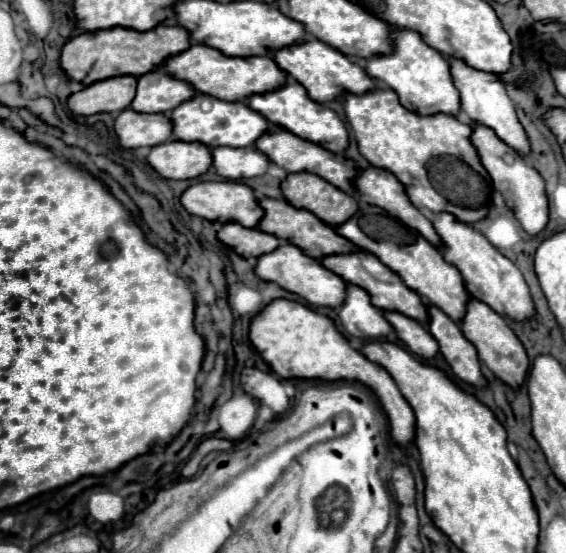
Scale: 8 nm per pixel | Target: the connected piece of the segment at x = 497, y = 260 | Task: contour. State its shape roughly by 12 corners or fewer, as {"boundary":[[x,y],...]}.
{"boundary":[[434,214],[444,260],[470,296],[522,322],[534,304],[520,270],[478,230]]}

